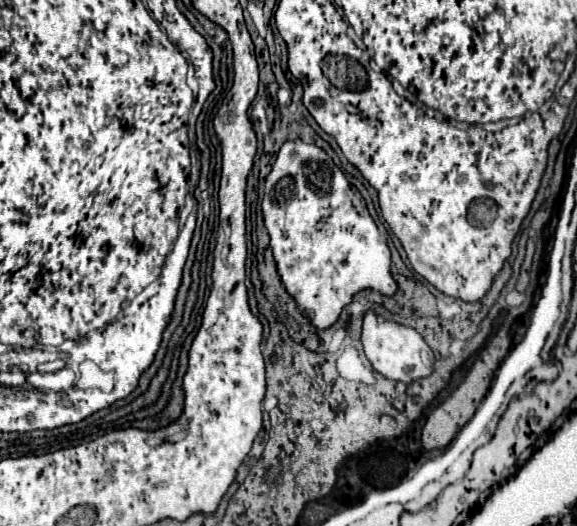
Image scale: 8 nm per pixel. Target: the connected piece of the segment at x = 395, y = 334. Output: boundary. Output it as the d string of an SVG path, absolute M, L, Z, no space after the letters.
M365 314L363 320L363 336L361 336L365 356L369 358L375 372L385 376L387 380L411 384L421 378L427 378L435 370L435 354L421 338L421 334L413 328L379 320L375 314Z

